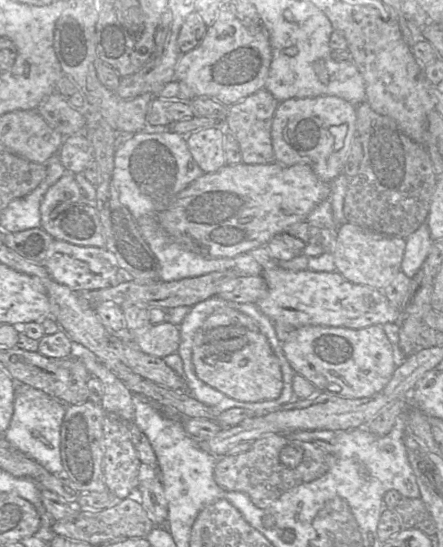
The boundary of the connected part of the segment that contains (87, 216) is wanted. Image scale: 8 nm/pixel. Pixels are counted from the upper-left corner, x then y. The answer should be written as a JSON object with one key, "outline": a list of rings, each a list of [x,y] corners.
{"outline":[[[65,172],[55,184],[49,187],[40,204],[40,215],[40,227],[54,239],[81,246],[105,246],[103,229],[94,202],[84,196],[71,172]]]}

